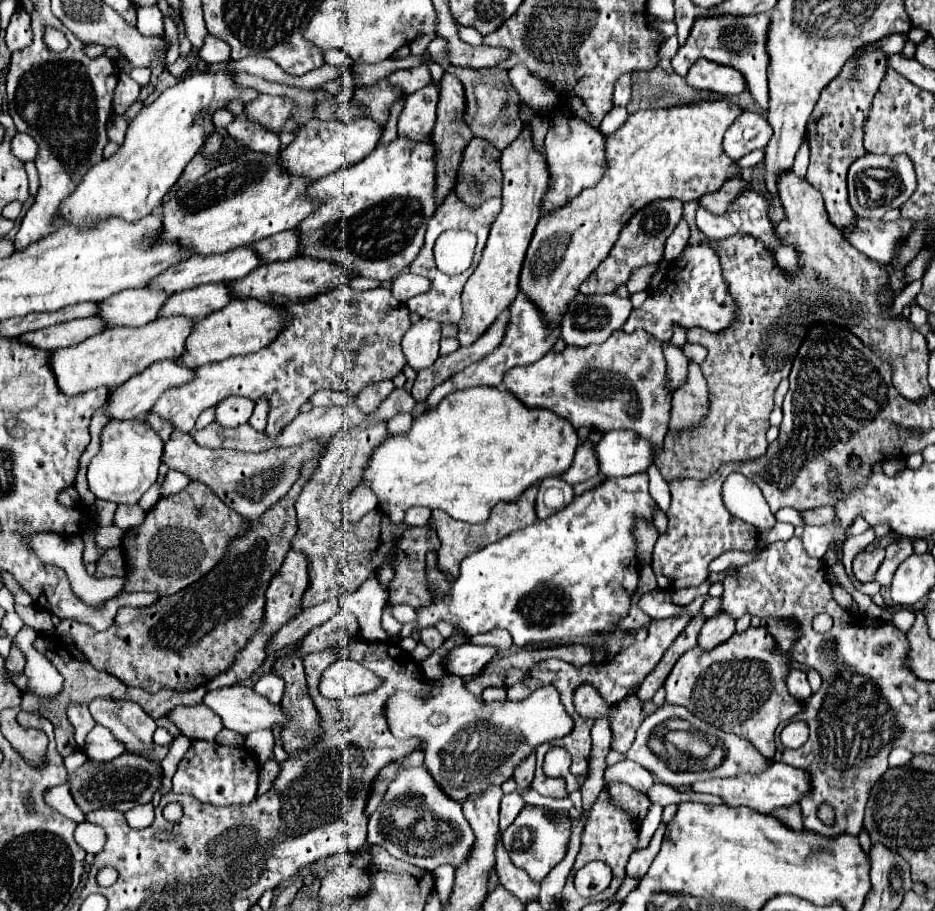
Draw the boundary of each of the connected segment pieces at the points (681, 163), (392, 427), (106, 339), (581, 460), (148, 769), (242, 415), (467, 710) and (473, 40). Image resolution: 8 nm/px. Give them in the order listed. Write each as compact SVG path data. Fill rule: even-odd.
M702 101L688 107L638 111L630 115L616 133L608 135L610 169L606 171L606 179L602 179L602 183L598 183L596 187L582 191L582 195L572 199L554 215L540 219L526 251L520 275L520 289L524 289L532 297L532 301L546 313L546 319L552 325L558 323L558 315L566 311L582 281L600 265L602 259L606 259L606 255L618 241L620 231L634 217L636 211L644 209L656 199L680 199L682 203L698 201L700 195L718 191L718 187L722 187L726 179L740 177L740 173L734 169L734 163L722 149L722 137L726 129L740 113L740 107L730 101Z
M396 415L394 419L390 419L388 423L388 435L390 437L398 437L398 435L406 435L412 427L412 415Z
M186 315L160 317L140 327L108 327L102 333L86 339L84 343L78 343L76 347L56 349L52 353L50 365L54 367L58 385L66 395L84 393L102 385L114 389L160 359L176 359L184 355L186 337L192 333L192 329L194 319Z
M582 443L576 451L576 457L574 457L574 463L570 465L570 469L562 475L562 479L570 485L574 483L580 483L580 481L588 481L592 477L596 477L600 473L600 467L598 467L598 457L596 457L596 449L594 449L594 443Z
M124 753L108 763L84 763L80 769L76 769L76 773L68 773L68 785L84 815L102 807L126 813L136 805L152 801L152 795L158 789L158 767L154 767L154 763L146 763L146 759L138 759L138 755Z
M230 397L216 405L214 421L220 423L222 427L238 427L238 425L248 423L252 409L254 409L254 403L250 403L250 399Z
M452 675L452 679L434 683L436 687L428 699L404 691L394 693L388 699L388 725L396 737L422 739L428 771L442 791L460 803L466 795L480 793L488 785L502 785L502 781L512 775L514 763L520 763L540 743L570 733L574 725L566 715L566 709L562 709L560 695L554 687L542 687L520 703L506 701L480 705L478 699L466 691L460 677ZM500 749L502 757L498 755Z
M461 26L459 29L460 38L470 45L480 45L483 40L483 36L473 27Z

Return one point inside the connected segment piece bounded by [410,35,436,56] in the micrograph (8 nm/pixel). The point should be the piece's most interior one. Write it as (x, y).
(418, 47)

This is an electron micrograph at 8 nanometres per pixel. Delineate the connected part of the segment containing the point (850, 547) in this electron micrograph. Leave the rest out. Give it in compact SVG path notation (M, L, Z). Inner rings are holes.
M868 528L865 532L852 536L849 535L843 545L843 559L842 563L846 572L850 577L854 577L852 571L852 560L854 557L865 550L865 548L872 544L876 535L871 528Z

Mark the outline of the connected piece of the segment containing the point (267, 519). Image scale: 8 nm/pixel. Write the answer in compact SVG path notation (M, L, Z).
M318 459L306 463L292 489L270 507L246 535L236 537L224 559L198 579L198 583L192 583L172 597L160 597L160 601L148 609L122 607L114 625L102 633L86 623L62 619L56 627L56 637L64 643L74 641L96 669L114 673L128 687L140 687L152 693L160 687L190 691L206 685L234 663L234 655L246 647L248 639L260 627L268 581L280 569L296 533L294 501L316 465Z

